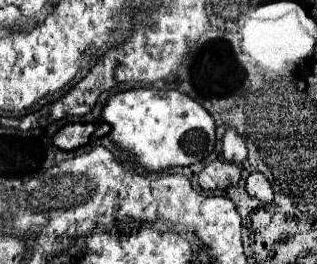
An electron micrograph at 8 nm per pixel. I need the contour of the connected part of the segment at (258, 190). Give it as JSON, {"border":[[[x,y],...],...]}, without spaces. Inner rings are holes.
{"border":[[[251,173],[247,177],[247,193],[259,201],[273,201],[273,191],[263,173]]]}

